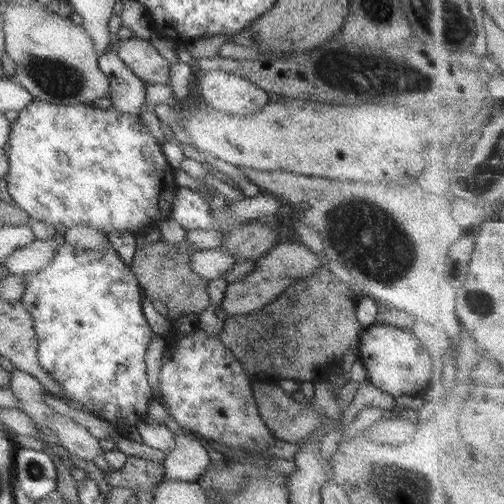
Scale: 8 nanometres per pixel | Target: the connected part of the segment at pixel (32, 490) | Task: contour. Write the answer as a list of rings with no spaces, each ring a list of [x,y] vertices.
[[[17,448],[15,473],[18,486],[28,499],[38,502],[53,494],[57,488],[57,469],[46,452]]]

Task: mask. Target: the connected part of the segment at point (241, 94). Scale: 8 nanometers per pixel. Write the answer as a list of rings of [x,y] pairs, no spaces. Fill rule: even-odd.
[[[208,70],[201,72],[198,79],[206,105],[232,116],[256,114],[272,99],[271,94],[236,73]]]

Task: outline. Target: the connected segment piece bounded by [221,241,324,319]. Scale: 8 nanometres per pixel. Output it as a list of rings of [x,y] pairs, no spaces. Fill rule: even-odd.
[[[287,241],[276,244],[266,254],[257,259],[255,269],[244,280],[229,284],[226,287],[225,297],[221,306],[228,319],[231,319],[235,314],[248,314],[249,312],[263,309],[265,305],[274,301],[274,293],[283,289],[288,282],[310,277],[310,272],[314,270],[314,266],[324,265],[318,256],[310,254],[308,262],[306,262],[308,270],[304,272],[304,266],[302,266],[304,250],[308,252],[308,248],[304,248],[300,244],[288,243]]]

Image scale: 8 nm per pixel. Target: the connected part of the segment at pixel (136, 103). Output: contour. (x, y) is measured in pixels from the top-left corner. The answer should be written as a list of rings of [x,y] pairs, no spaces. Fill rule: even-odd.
[[[115,46],[106,48],[106,52],[97,58],[100,70],[109,80],[111,108],[120,114],[140,116],[140,107],[147,95],[146,84],[120,60],[117,50]]]

